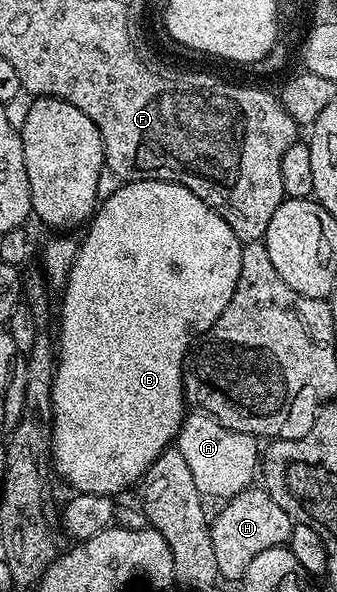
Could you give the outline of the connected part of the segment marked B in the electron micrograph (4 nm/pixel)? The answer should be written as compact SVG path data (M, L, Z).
M144 180L127 182L112 196L101 199L88 225L86 235L80 238L78 255L66 278L62 294L62 320L56 333L56 365L54 383L50 389L54 421L50 428L50 452L52 470L71 486L71 491L79 494L109 494L118 496L121 490L133 487L142 481L144 472L177 439L182 419L188 413L186 392L182 389L182 372L192 347L203 334L220 320L220 312L228 308L232 292L236 292L236 280L240 280L240 256L243 242L236 232L219 216L196 192L184 188L175 182Z

